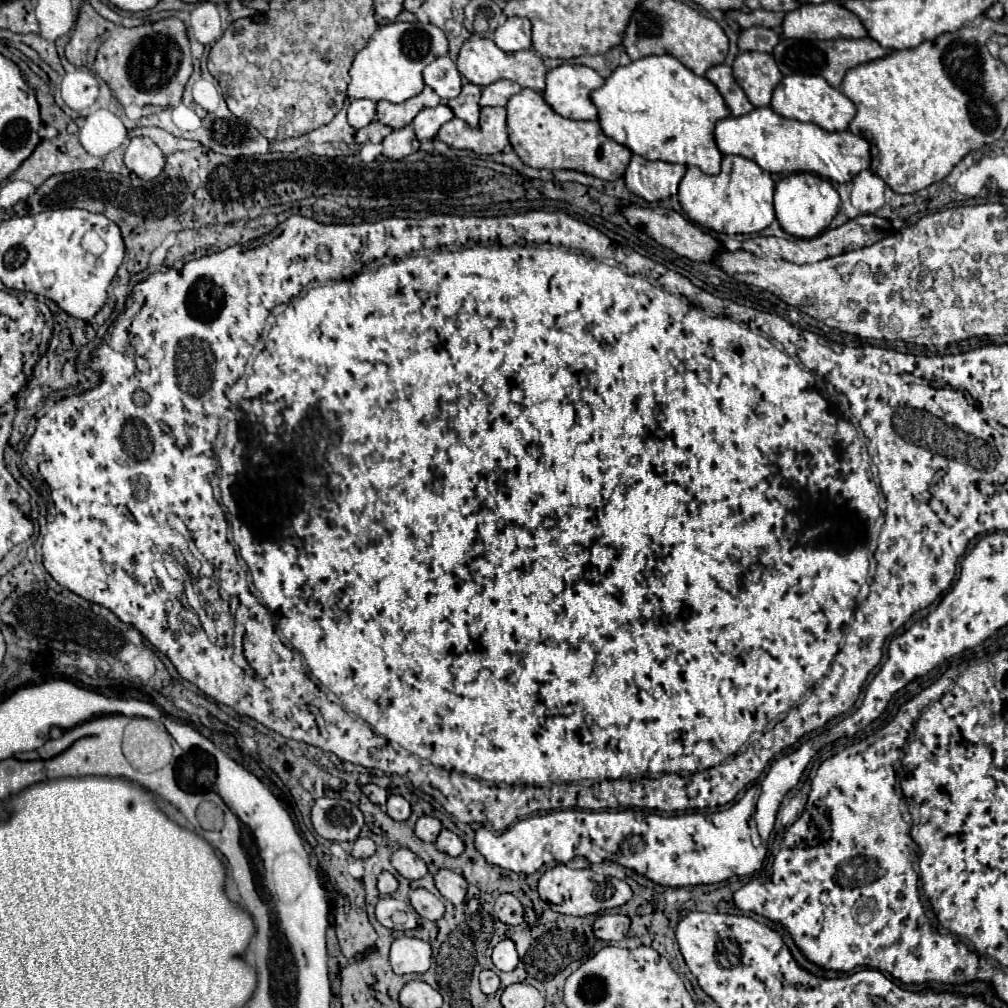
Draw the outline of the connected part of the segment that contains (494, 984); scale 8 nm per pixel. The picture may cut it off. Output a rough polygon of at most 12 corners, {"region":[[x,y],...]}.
{"region":[[492,970],[480,974],[484,994],[494,994],[500,978]]}

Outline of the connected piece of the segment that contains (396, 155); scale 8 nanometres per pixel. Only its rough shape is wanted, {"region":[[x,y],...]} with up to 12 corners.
{"region":[[412,124],[382,140],[384,156],[402,160],[420,148]]}

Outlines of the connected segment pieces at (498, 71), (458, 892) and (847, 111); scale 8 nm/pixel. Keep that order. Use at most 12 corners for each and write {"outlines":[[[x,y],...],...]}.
{"outlines":[[[490,38],[466,40],[456,64],[482,88],[502,80],[544,92],[544,60],[504,52]],[[446,870],[434,876],[438,892],[460,904],[466,896],[464,876]],[[784,76],[770,106],[828,132],[856,106],[822,76]]]}

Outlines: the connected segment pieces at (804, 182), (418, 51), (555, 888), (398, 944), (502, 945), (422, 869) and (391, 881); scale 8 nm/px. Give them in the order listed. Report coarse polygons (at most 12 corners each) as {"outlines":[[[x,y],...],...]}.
{"outlines":[[[808,172],[776,184],[776,218],[794,238],[814,238],[838,212],[828,180]],[[384,24],[350,68],[348,96],[406,102],[448,54],[434,24]],[[558,864],[538,894],[560,914],[598,914],[632,898],[624,880]],[[396,938],[390,964],[396,974],[424,974],[430,944]],[[500,940],[492,950],[492,962],[502,972],[518,964],[516,944]],[[400,848],[392,854],[392,866],[408,880],[428,874],[424,860]],[[382,872],[377,879],[380,894],[392,894],[398,880],[390,872]]]}

